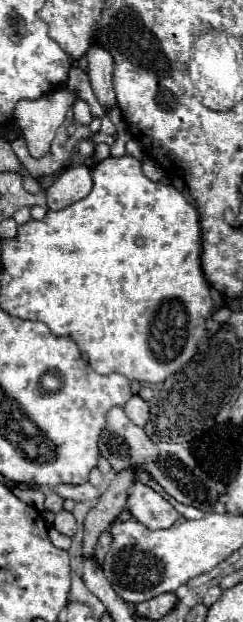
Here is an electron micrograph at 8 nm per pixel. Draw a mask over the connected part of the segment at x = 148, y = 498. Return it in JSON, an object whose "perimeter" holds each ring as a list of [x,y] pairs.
{"perimeter":[[[135,484],[129,490],[127,508],[129,508],[131,516],[137,522],[145,524],[149,530],[169,528],[181,518],[177,514],[177,510],[165,498],[161,498],[155,490],[151,490],[149,486],[143,486],[143,484]]]}

